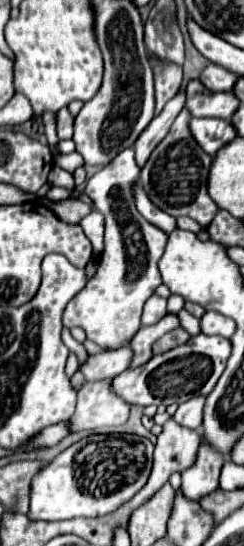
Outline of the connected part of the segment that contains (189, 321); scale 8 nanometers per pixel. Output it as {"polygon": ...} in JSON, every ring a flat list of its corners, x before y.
{"polygon":[[185,308,177,314,177,318,181,320,181,326,183,326,191,336,195,336,195,334,201,332,201,330,199,330,199,318,195,318,193,314,189,314]]}

